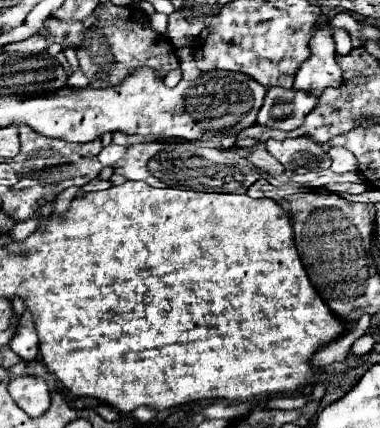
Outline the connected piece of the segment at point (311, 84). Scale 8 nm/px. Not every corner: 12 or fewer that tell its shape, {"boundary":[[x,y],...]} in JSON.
{"boundary":[[327,17],[313,35],[313,57],[301,65],[295,89],[321,97],[341,87]]}

